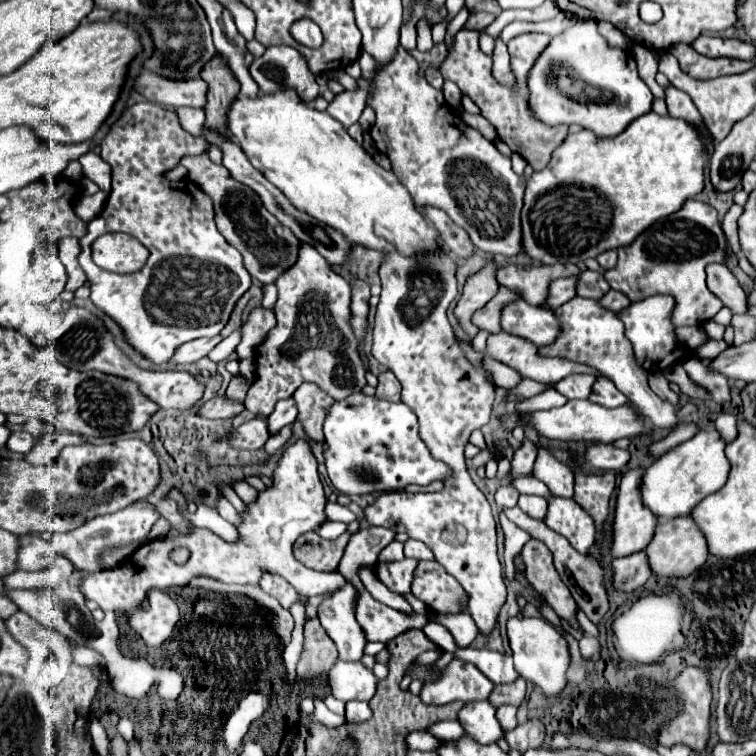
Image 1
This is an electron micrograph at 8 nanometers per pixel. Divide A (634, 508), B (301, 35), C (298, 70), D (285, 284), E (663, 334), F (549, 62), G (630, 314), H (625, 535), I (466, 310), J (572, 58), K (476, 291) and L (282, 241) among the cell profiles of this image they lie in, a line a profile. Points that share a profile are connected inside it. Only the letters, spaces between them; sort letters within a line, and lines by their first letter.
A H
B
C
D
E G
F J
I K
L

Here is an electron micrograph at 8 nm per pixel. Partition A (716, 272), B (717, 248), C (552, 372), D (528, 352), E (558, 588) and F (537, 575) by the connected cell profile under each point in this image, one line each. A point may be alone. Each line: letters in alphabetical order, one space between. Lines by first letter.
A
B
C D
E F

